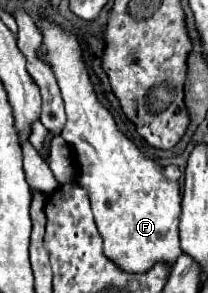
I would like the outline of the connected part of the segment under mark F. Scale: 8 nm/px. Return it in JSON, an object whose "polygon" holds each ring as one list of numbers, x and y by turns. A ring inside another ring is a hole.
{"polygon":[[49,18,39,20,39,32,43,36,39,56,51,66,65,100,67,122,61,138,67,142,71,160,79,170,77,184,89,194,95,224,103,238,103,254,129,274,149,272,159,262,173,266,175,258,181,256,177,230,181,214,179,182,165,178,163,166,145,158,139,148,119,132,113,114,97,100,83,62,79,38]]}

